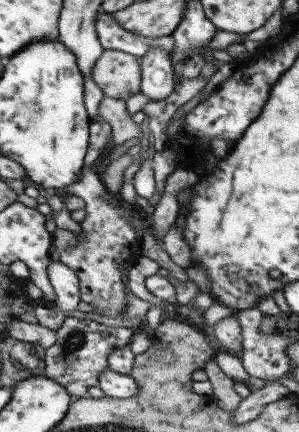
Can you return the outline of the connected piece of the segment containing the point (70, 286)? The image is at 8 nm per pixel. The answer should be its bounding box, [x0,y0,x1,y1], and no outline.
[46,261,80,311]

